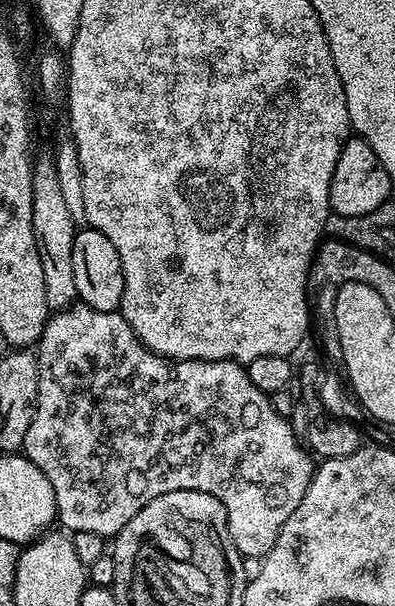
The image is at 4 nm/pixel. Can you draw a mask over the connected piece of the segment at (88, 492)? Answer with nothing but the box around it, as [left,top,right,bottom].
[22,301,313,560]

